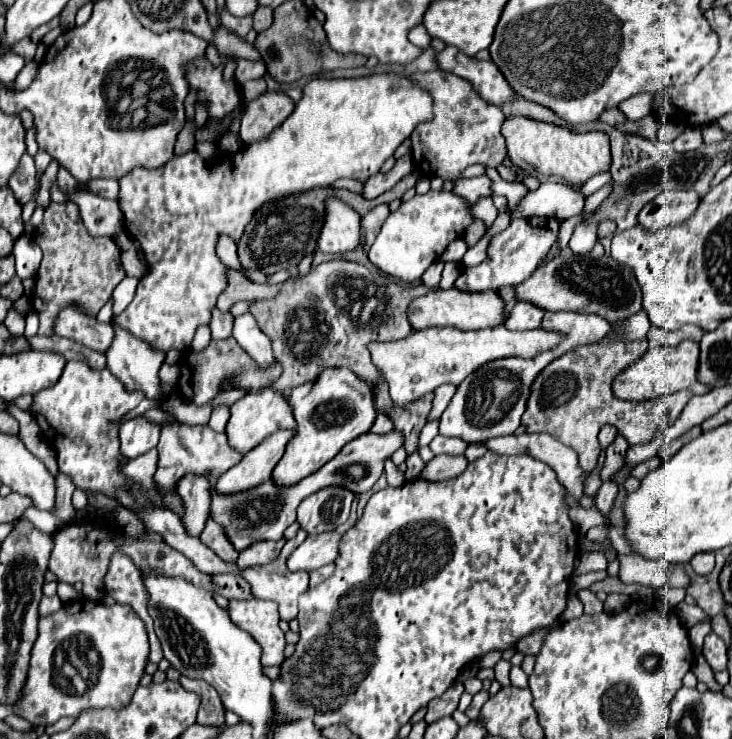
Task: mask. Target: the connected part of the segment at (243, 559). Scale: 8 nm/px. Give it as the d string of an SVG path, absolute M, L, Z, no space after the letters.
M285 538L275 540L275 542L267 542L267 540L263 540L263 542L253 542L251 546L247 546L245 550L239 552L237 564L239 564L241 568L255 566L255 564L269 564L269 562L273 562L275 558L279 558L283 544L285 544Z

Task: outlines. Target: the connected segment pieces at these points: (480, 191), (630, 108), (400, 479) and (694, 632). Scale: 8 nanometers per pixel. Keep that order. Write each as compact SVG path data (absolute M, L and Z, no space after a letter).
M477 176L477 178L457 178L455 180L455 188L453 192L465 198L471 198L471 202L475 204L479 196L489 196L491 190L491 180L487 176Z
M637 94L635 98L627 98L619 104L619 108L625 112L629 120L639 120L653 110L653 94Z
M386 461L384 466L387 483L389 486L398 487L405 483L404 472L393 464L392 461Z
M711 618L707 622L697 622L695 626L691 626L689 638L691 638L691 646L693 646L695 652L701 652L703 640L705 640L707 634L711 634Z

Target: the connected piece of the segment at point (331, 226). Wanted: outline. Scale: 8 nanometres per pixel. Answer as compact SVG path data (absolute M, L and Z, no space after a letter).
M341 200L327 204L327 220L319 236L319 250L325 254L345 254L361 244L361 214Z

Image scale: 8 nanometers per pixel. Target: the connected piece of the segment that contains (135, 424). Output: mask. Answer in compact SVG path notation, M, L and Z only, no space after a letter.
M133 418L125 422L119 428L119 442L121 442L121 454L125 458L137 458L151 448L157 446L161 426L153 424L145 418Z

